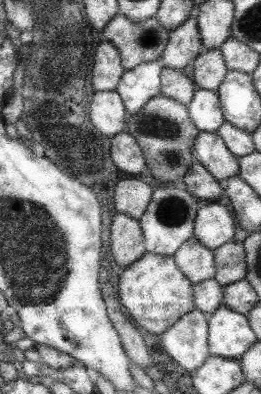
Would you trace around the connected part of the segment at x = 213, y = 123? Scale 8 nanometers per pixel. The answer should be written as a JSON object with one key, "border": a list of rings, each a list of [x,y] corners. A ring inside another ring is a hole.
{"border":[[[199,88],[199,91],[195,92],[193,102],[186,107],[189,109],[190,119],[200,133],[217,132],[226,122],[218,92]]]}

